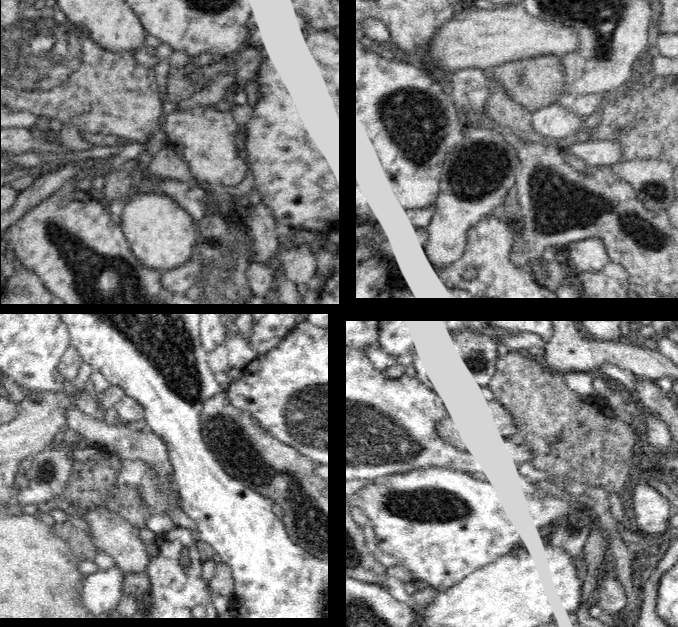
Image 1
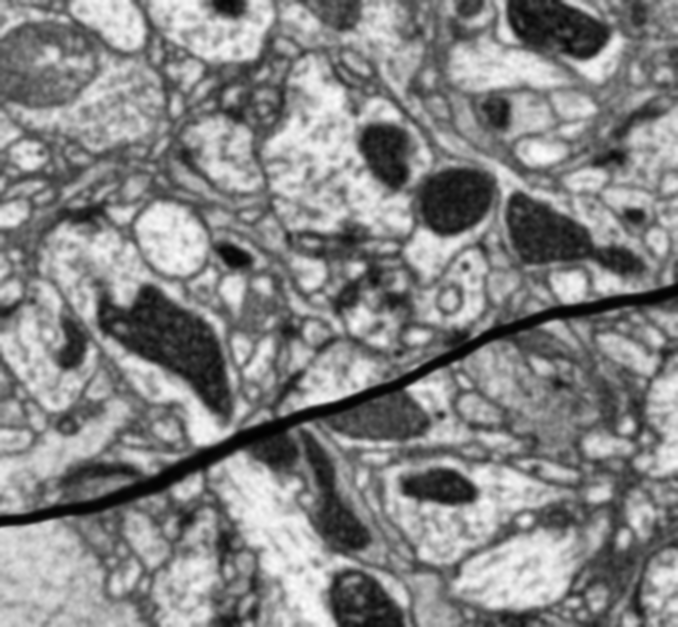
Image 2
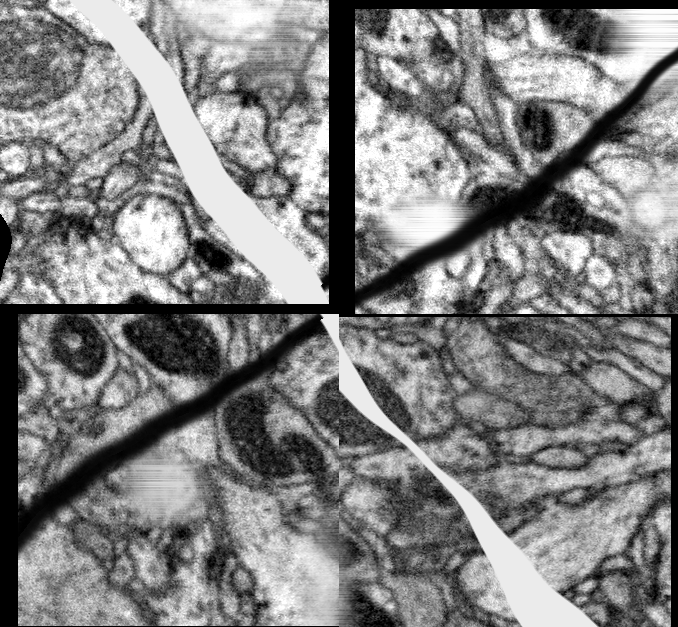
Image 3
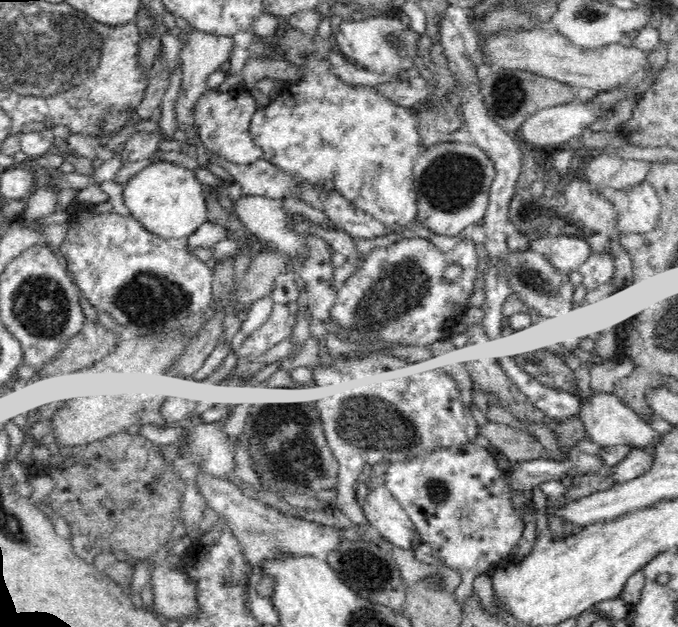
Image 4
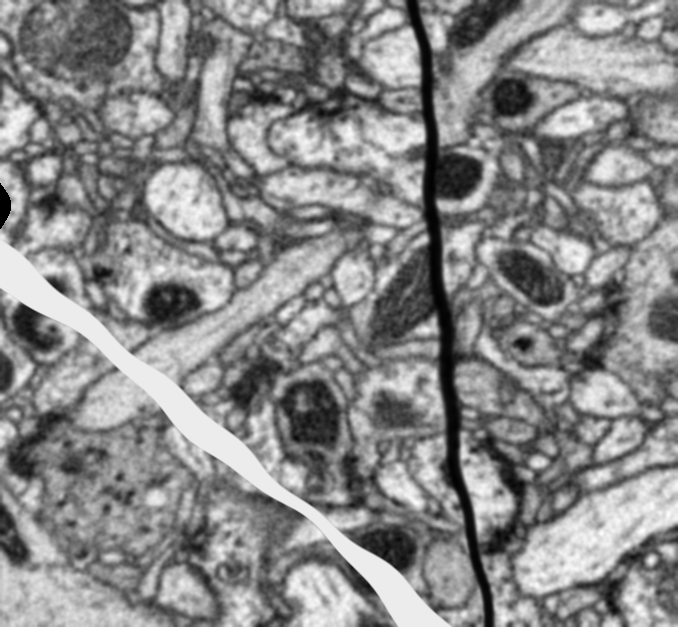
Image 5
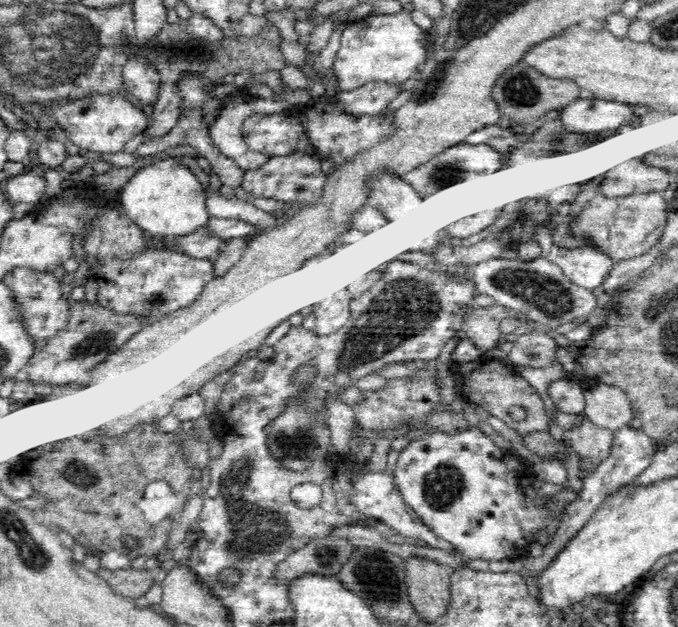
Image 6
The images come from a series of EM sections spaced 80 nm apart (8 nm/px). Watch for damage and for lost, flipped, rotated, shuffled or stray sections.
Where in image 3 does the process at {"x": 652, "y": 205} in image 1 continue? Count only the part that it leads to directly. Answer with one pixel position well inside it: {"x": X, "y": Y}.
{"x": 631, "y": 175}

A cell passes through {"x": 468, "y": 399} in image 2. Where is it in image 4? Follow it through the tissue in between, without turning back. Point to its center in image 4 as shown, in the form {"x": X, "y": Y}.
{"x": 517, "y": 445}

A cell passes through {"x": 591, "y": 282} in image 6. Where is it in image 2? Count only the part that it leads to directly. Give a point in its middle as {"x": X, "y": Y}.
{"x": 571, "y": 288}

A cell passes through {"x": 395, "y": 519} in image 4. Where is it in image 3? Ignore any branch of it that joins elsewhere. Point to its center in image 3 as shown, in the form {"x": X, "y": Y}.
{"x": 364, "y": 501}

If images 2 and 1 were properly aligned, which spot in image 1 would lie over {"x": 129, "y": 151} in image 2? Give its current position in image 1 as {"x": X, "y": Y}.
{"x": 117, "y": 139}

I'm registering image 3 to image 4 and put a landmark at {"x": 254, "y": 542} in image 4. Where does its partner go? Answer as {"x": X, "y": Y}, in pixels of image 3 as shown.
{"x": 237, "y": 529}

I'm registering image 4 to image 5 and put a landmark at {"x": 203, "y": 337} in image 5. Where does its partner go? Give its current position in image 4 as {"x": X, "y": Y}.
{"x": 181, "y": 339}

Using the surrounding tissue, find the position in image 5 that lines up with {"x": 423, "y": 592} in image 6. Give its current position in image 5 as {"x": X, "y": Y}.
{"x": 443, "y": 570}

